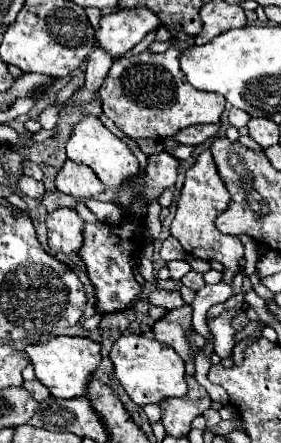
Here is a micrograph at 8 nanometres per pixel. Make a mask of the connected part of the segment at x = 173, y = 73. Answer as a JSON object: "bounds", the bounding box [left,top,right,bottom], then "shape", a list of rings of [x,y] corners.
{"bounds":[102,48,224,140],"shape":[[[170,48],[162,54],[140,52],[130,58],[114,60],[102,88],[104,114],[130,138],[166,140],[192,124],[216,124],[224,112],[224,96],[190,88],[186,74],[180,70],[184,50]]]}

